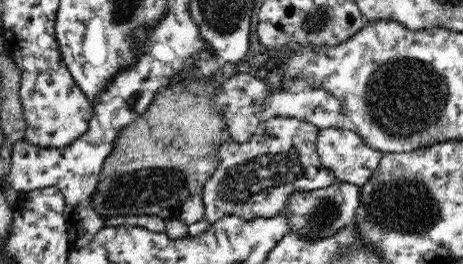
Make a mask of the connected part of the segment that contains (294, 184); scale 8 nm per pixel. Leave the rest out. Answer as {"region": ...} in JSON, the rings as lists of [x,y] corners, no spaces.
{"region":[[[266,116],[246,143],[235,143],[231,139],[226,141],[217,152],[216,171],[201,192],[205,218],[213,223],[224,215],[236,215],[244,220],[254,219],[254,217],[274,217],[281,213],[288,196],[292,193],[314,191],[339,184],[340,182],[332,176],[331,171],[320,162],[318,148],[316,148],[318,133],[320,133],[318,127],[296,118]]]}

